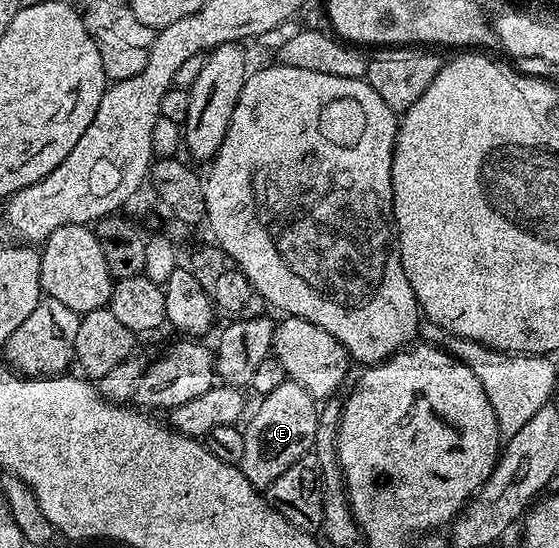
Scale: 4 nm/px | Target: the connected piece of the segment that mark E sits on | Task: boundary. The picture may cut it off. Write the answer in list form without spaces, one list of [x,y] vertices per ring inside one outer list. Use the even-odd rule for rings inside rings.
[[[288,379],[275,391],[262,396],[259,403],[261,406],[254,411],[253,418],[251,413],[243,425],[245,442],[239,468],[258,491],[265,491],[287,471],[287,467],[291,467],[291,463],[316,446],[319,405],[303,386]]]

